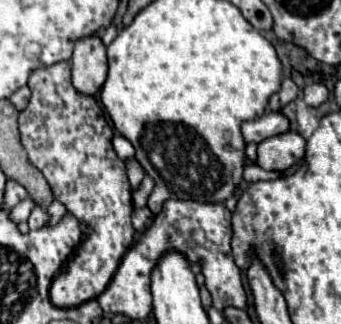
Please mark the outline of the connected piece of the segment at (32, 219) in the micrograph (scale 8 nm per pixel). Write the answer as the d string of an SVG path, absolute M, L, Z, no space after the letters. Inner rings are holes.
M35 206L33 210L31 210L31 216L29 216L29 220L27 220L27 224L29 224L29 228L31 230L37 230L37 228L41 228L41 226L45 226L45 222L49 220L49 216L47 216L47 212L43 212L43 208L39 208L39 206Z

